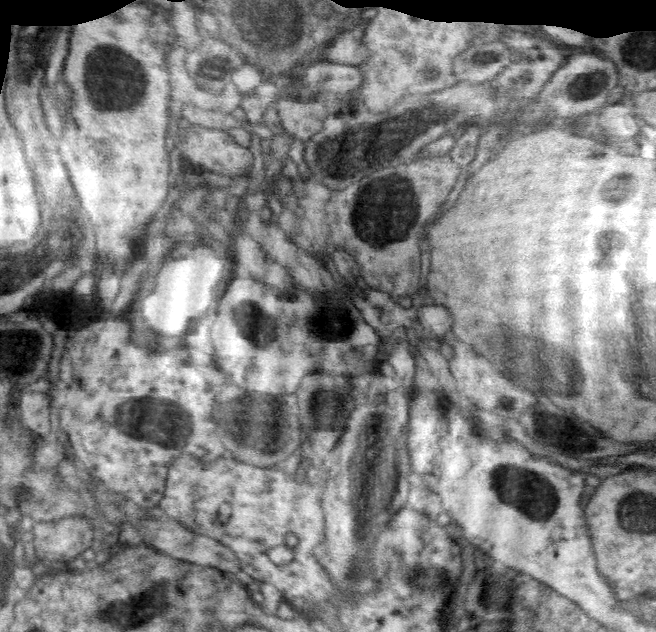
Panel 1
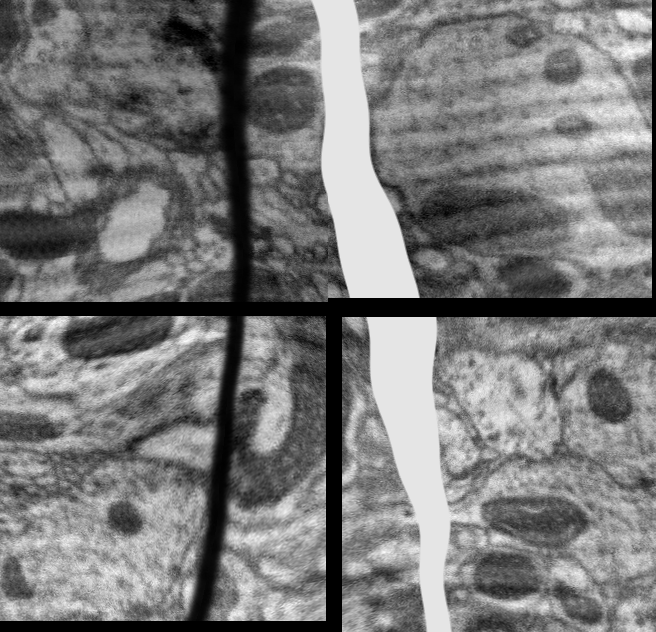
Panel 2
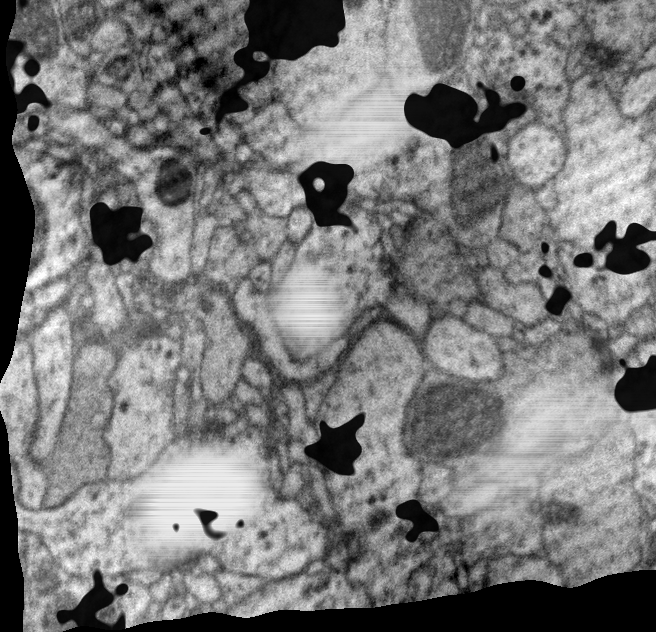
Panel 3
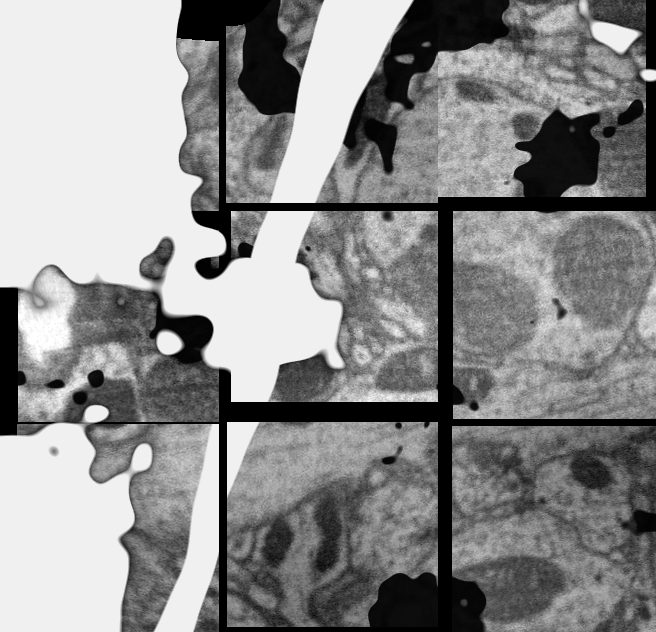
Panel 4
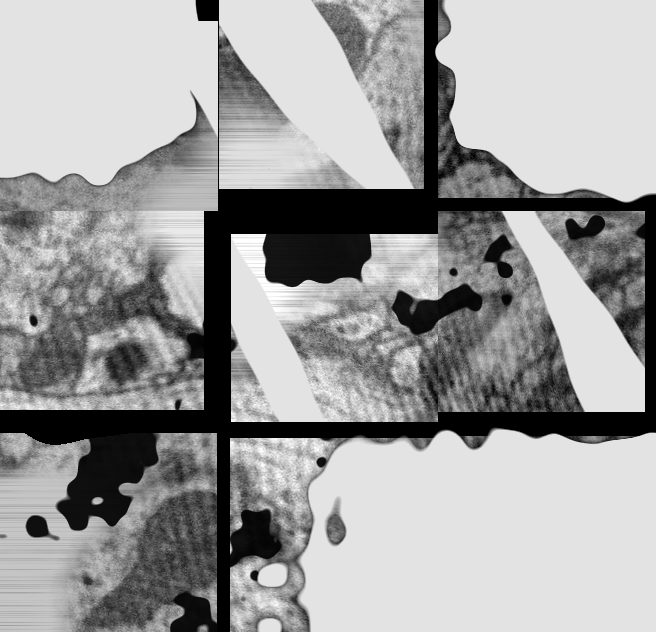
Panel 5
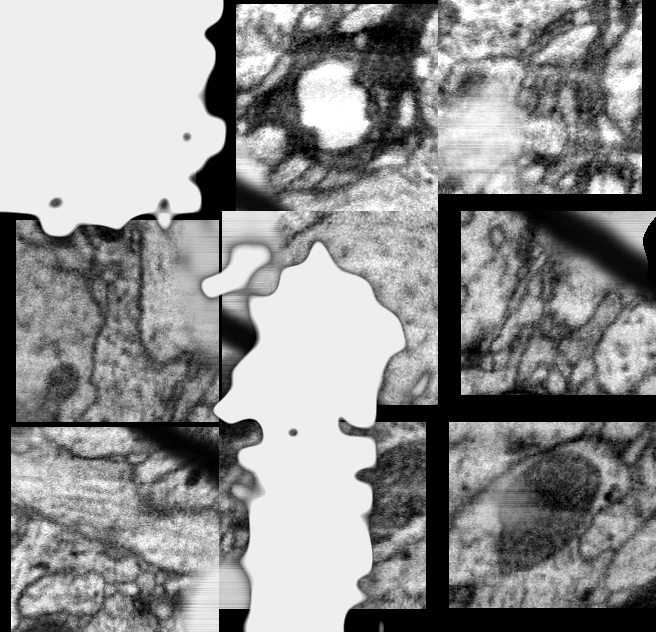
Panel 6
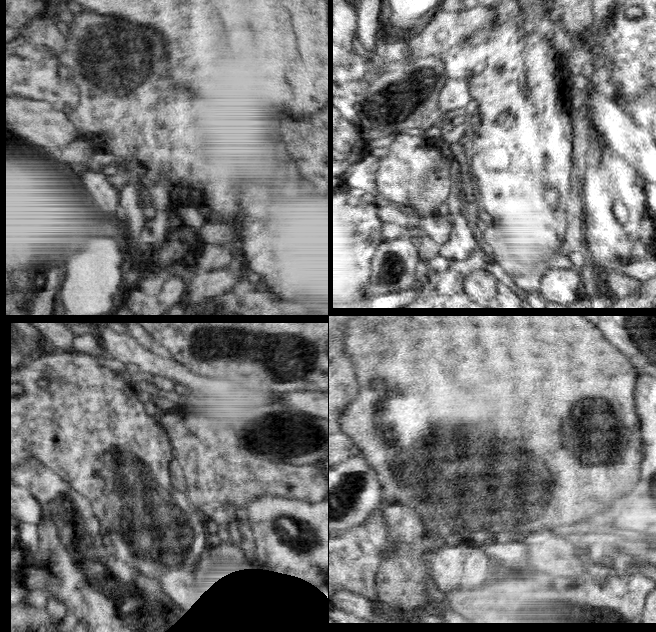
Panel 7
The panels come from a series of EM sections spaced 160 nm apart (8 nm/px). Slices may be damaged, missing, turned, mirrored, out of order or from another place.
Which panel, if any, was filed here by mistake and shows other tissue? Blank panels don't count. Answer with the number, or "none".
3

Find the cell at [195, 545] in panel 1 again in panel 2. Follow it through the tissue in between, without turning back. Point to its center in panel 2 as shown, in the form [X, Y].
[203, 445]

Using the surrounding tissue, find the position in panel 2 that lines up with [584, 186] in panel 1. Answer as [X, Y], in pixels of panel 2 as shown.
[537, 74]

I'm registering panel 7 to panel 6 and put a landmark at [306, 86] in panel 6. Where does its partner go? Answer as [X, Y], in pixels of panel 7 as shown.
[123, 239]

